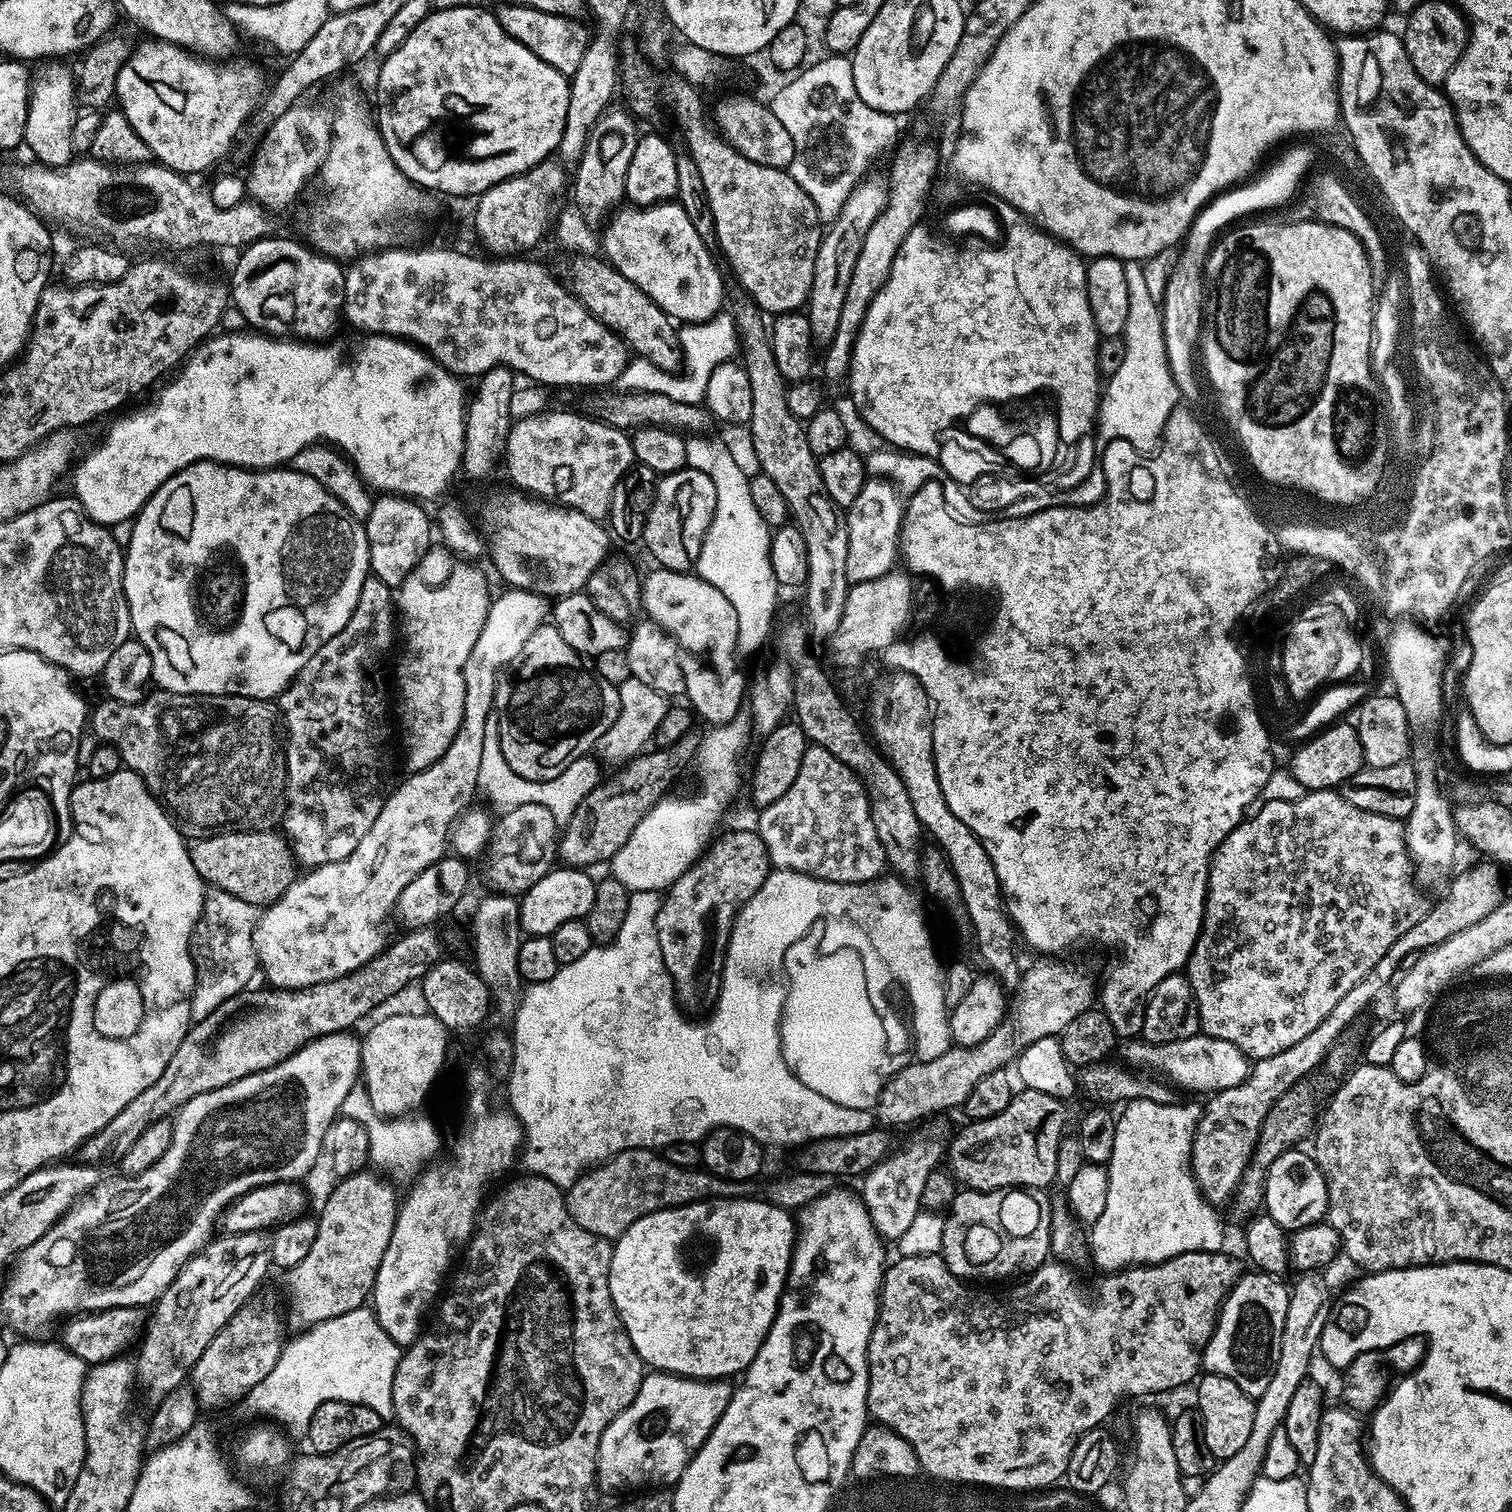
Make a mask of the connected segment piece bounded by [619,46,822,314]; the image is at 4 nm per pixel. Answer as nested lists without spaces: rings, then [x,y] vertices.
[[[639,47],[623,49],[622,59],[619,61],[619,83],[622,85],[622,92],[624,90],[628,95],[627,103],[633,117],[652,116],[659,108],[665,108],[676,115],[676,122],[684,134],[684,144],[688,147],[685,148],[686,155],[694,158],[694,166],[698,166],[702,173],[702,182],[706,186],[710,214],[714,214],[715,247],[718,252],[720,248],[729,270],[744,287],[744,292],[748,295],[745,297],[764,314],[801,311],[807,305],[814,282],[814,258],[818,258],[822,235],[822,221],[814,202],[788,170],[752,162],[728,144],[714,127],[709,109],[708,112],[704,109],[704,100],[700,97],[701,89],[681,78],[675,70],[667,71],[660,73],[660,70],[645,59]]]

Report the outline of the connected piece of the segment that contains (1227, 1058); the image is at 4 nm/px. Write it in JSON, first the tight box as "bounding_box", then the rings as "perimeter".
{"bounding_box":[1122,1034,1250,1092],"perimeter":[[[1201,1034],[1165,1044],[1149,1044],[1143,1038],[1132,1038],[1125,1044],[1128,1044],[1122,1057],[1125,1065],[1137,1070],[1151,1070],[1177,1089],[1185,1088],[1188,1092],[1221,1092],[1230,1086],[1238,1086],[1250,1071],[1249,1057],[1244,1055],[1241,1048],[1234,1046],[1234,1042],[1226,1042],[1213,1036]]]}

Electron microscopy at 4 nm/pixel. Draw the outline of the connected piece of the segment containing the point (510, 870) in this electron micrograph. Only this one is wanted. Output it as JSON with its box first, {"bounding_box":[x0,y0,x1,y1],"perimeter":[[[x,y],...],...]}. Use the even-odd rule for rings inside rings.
{"bounding_box":[483,804,558,897],"perimeter":[[[537,804],[510,808],[501,816],[504,817],[493,823],[492,837],[488,840],[486,855],[483,857],[484,876],[496,887],[493,889],[497,893],[519,897],[530,890],[538,878],[552,871],[558,856],[558,826],[554,822],[554,814],[550,814],[546,806]]]}

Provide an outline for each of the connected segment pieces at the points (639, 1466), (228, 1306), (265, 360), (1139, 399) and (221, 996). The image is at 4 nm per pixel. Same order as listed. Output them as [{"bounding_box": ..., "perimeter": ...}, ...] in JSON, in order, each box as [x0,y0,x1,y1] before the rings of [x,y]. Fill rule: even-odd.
[{"bounding_box":[596,1371,734,1490],"perimeter":[[[649,1371],[638,1386],[634,1402],[617,1414],[602,1434],[596,1455],[597,1485],[601,1489],[636,1488],[632,1490],[675,1485],[722,1418],[734,1391],[728,1384],[727,1379],[695,1380]]]},{"bounding_box":[134,1232,270,1406],"perimeter":[[[247,1232],[246,1234],[238,1234],[237,1236],[221,1235],[221,1240],[218,1238],[209,1242],[200,1252],[193,1254],[185,1264],[180,1268],[180,1273],[174,1278],[174,1282],[170,1282],[170,1286],[161,1294],[159,1300],[154,1305],[154,1311],[151,1313],[150,1319],[146,1325],[146,1331],[142,1336],[142,1343],[139,1345],[140,1354],[134,1358],[136,1365],[136,1384],[144,1391],[144,1396],[149,1400],[152,1406],[160,1403],[160,1400],[166,1398],[171,1391],[176,1387],[183,1385],[189,1379],[193,1366],[198,1362],[198,1358],[202,1358],[202,1350],[206,1350],[206,1346],[210,1346],[210,1342],[214,1338],[214,1334],[218,1334],[218,1330],[222,1330],[222,1326],[226,1326],[226,1322],[230,1322],[230,1318],[236,1313],[240,1307],[249,1303],[253,1299],[252,1296],[256,1292],[256,1287],[263,1280],[264,1275],[270,1269],[270,1240],[264,1232]]]},{"bounding_box":[70,331,466,526],"perimeter":[[[255,331],[228,332],[225,336],[213,335],[199,343],[186,359],[179,365],[178,371],[169,379],[169,384],[159,385],[160,393],[149,402],[145,408],[132,412],[129,416],[117,415],[108,433],[101,438],[88,453],[75,461],[70,472],[72,480],[71,495],[79,500],[84,507],[84,513],[96,524],[111,526],[118,522],[132,520],[151,496],[163,486],[174,474],[178,474],[186,466],[196,464],[199,460],[213,460],[215,464],[229,464],[235,468],[250,468],[263,470],[278,468],[292,462],[304,448],[319,445],[323,442],[335,446],[351,461],[357,474],[369,489],[380,494],[407,496],[417,502],[436,500],[452,484],[452,479],[461,471],[464,450],[464,424],[466,413],[466,396],[459,379],[445,370],[434,357],[429,356],[422,348],[406,340],[397,340],[394,336],[379,334],[356,334],[353,340],[329,339],[327,342],[301,342],[295,338],[273,338],[267,334],[257,334]]]},{"bounding_box":[1098,260,1182,454],"perimeter":[[[1129,260],[1125,263],[1126,287],[1130,306],[1124,327],[1124,357],[1122,366],[1113,376],[1107,377],[1100,397],[1098,432],[1104,438],[1132,440],[1141,453],[1148,454],[1159,445],[1166,422],[1182,397],[1172,377],[1164,341],[1164,313],[1162,304],[1154,302],[1146,287],[1143,263]],[[1136,432],[1136,436],[1132,434]],[[1148,452],[1148,453],[1147,453]]]},{"bounding_box":[192,888,261,1021],"perimeter":[[[212,888],[205,891],[204,894],[204,914],[202,922],[196,925],[195,930],[192,932],[192,961],[196,967],[196,989],[192,992],[192,1018],[193,1021],[205,1020],[214,1009],[218,1006],[222,1006],[222,1002],[226,1002],[231,996],[237,996],[239,992],[245,991],[249,987],[248,984],[252,980],[252,975],[257,975],[258,961],[256,959],[256,951],[252,948],[252,932],[256,929],[256,924],[260,921],[261,909],[255,904],[250,902],[242,902],[242,898],[234,898],[234,894],[226,894],[222,890]]]}]

